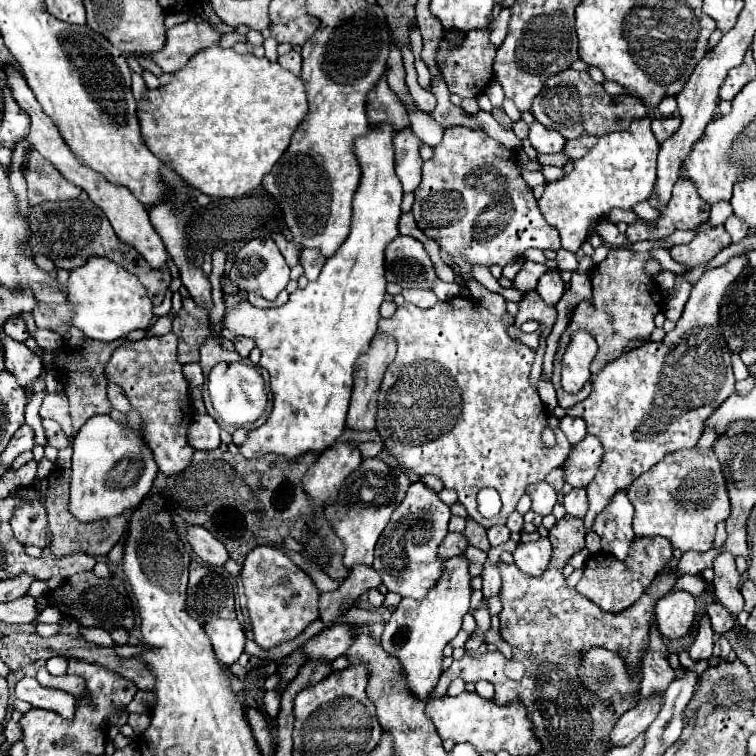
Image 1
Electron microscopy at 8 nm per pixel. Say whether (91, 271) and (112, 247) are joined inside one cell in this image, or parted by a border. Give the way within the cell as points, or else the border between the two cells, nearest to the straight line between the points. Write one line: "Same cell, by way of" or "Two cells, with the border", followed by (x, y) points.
Two cells, with the border (71, 272), (75, 267), (84, 265), (92, 256), (107, 257), (107, 259), (114, 261), (123, 269), (129, 271)

